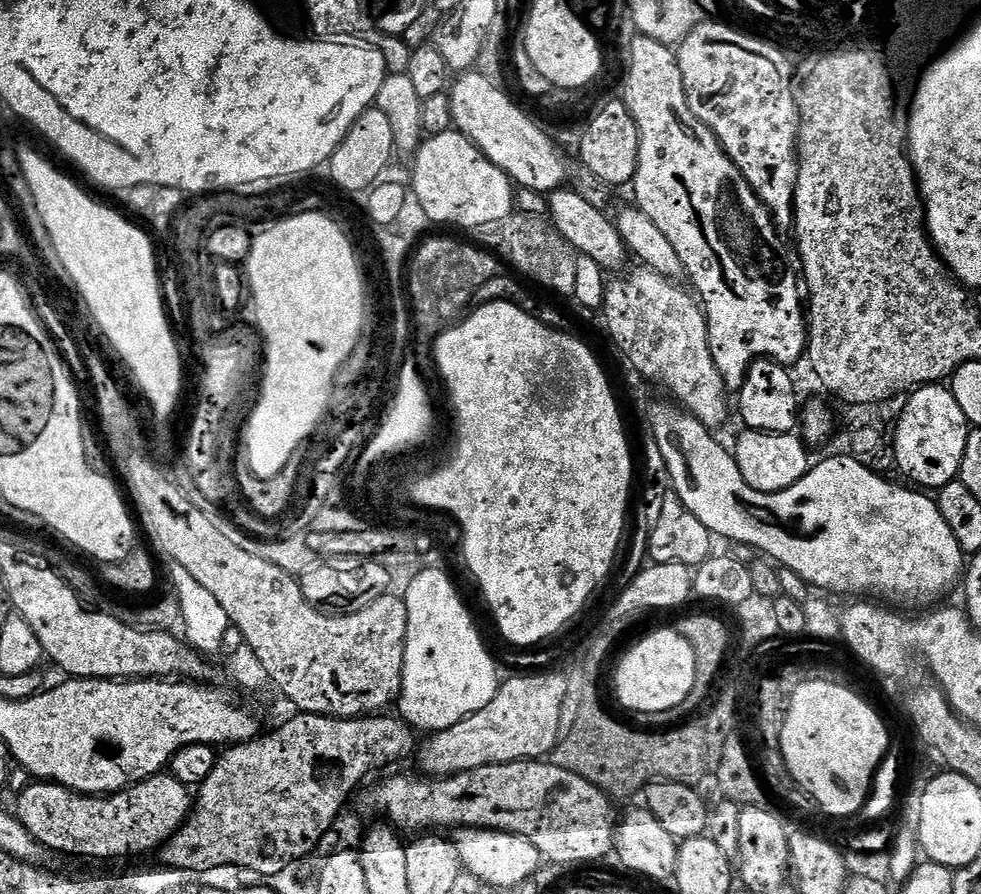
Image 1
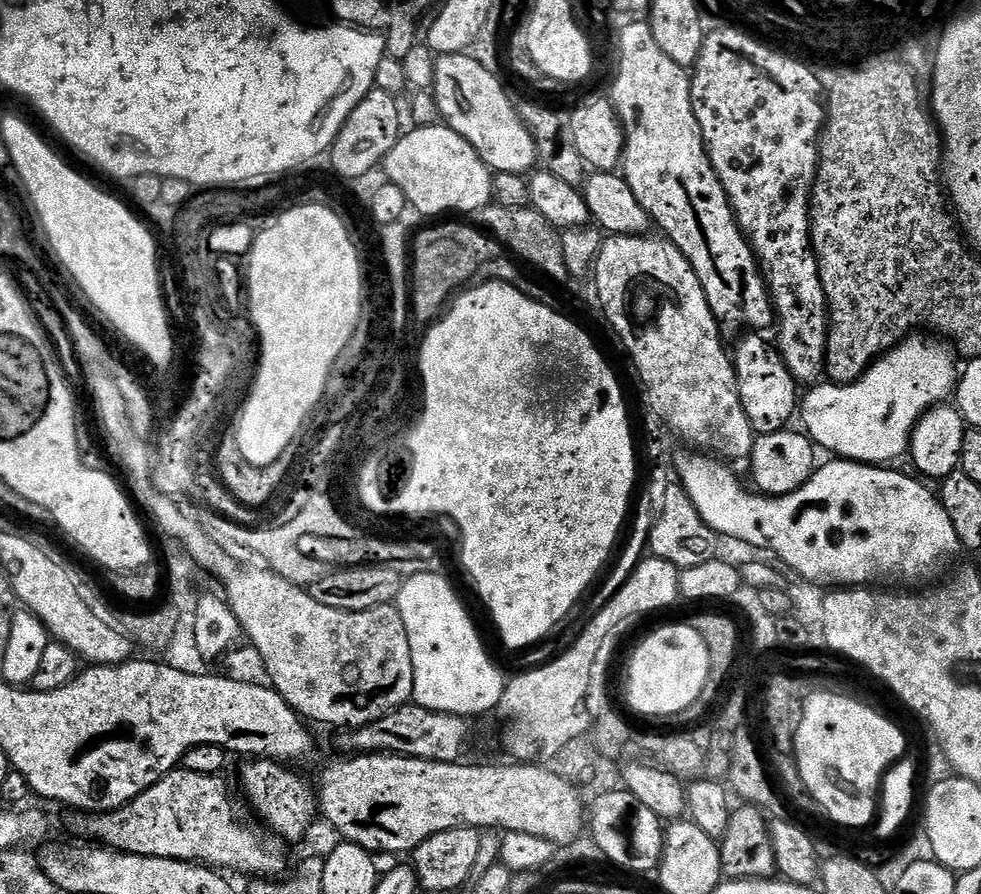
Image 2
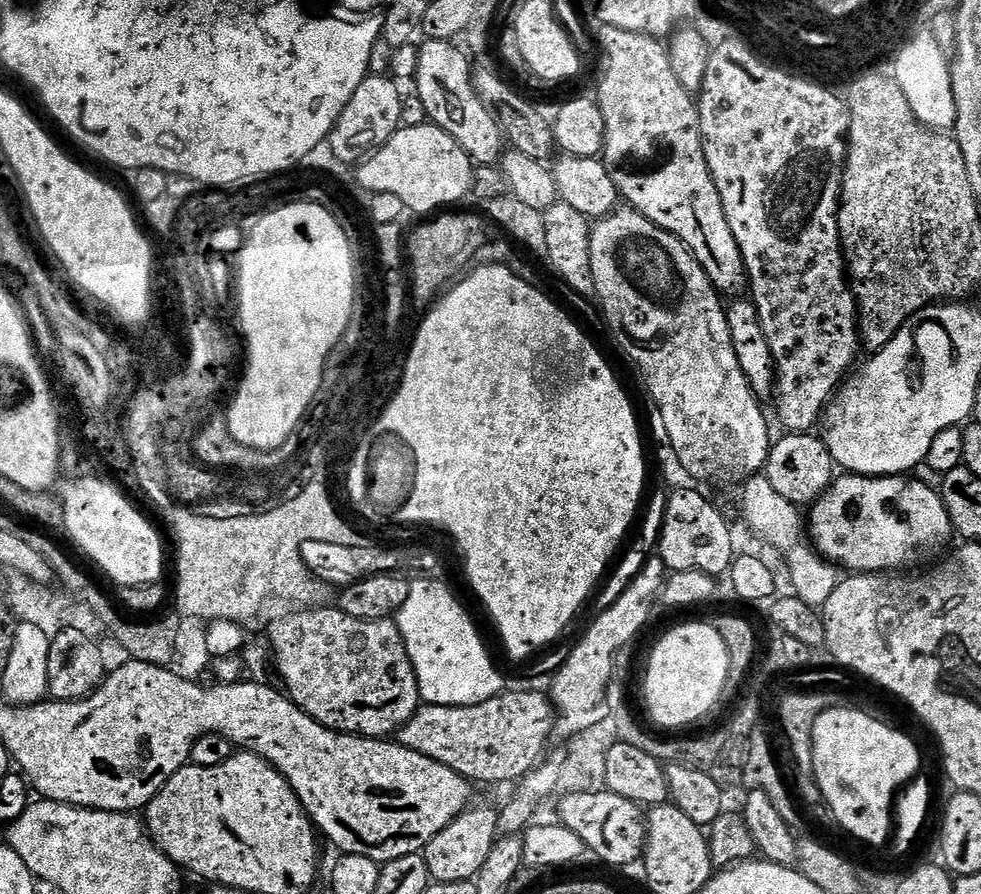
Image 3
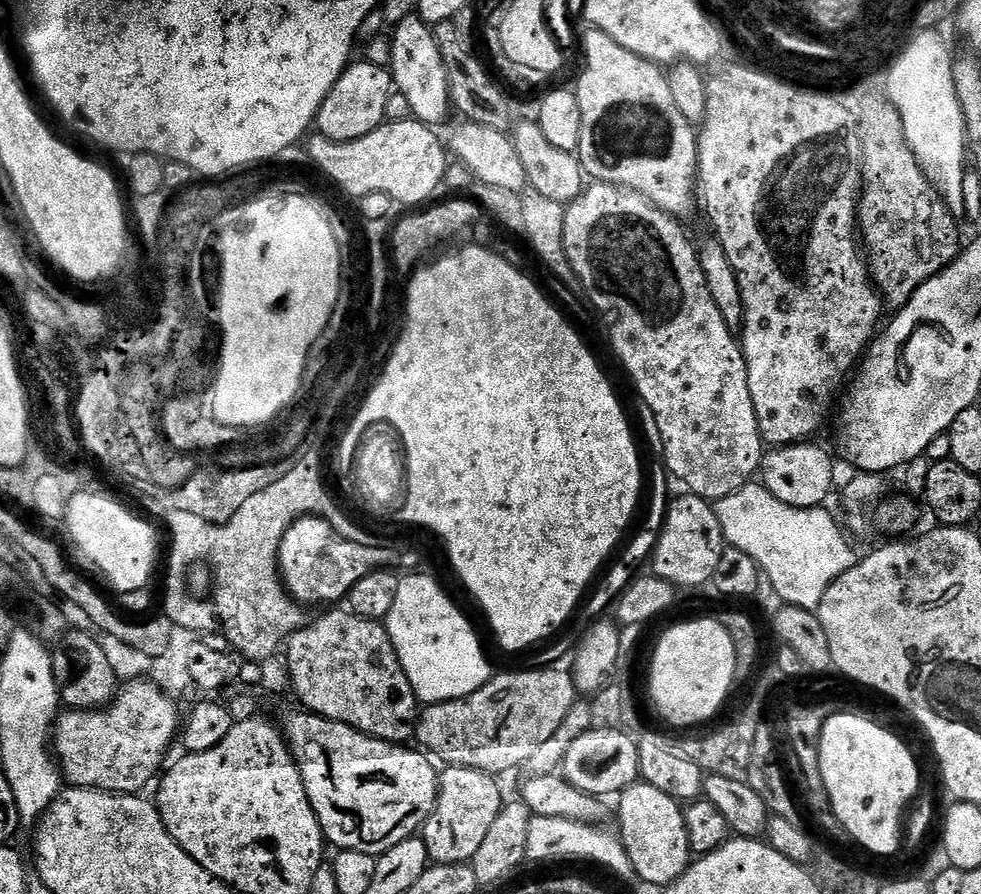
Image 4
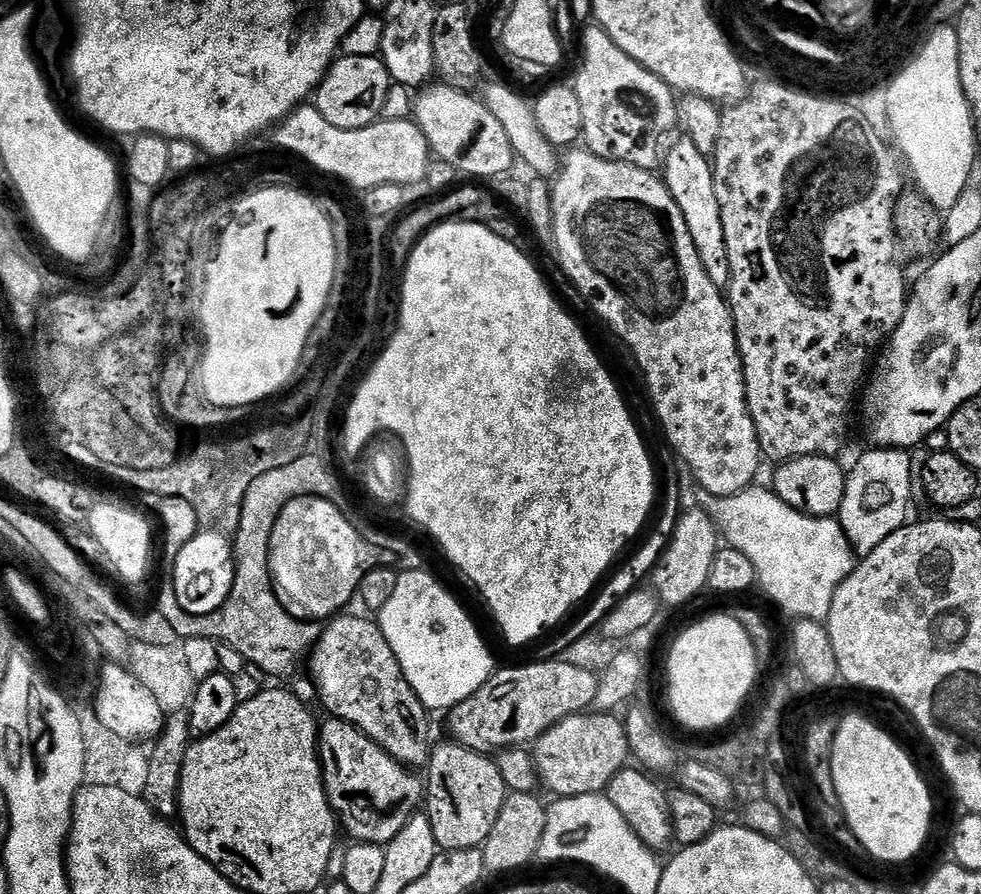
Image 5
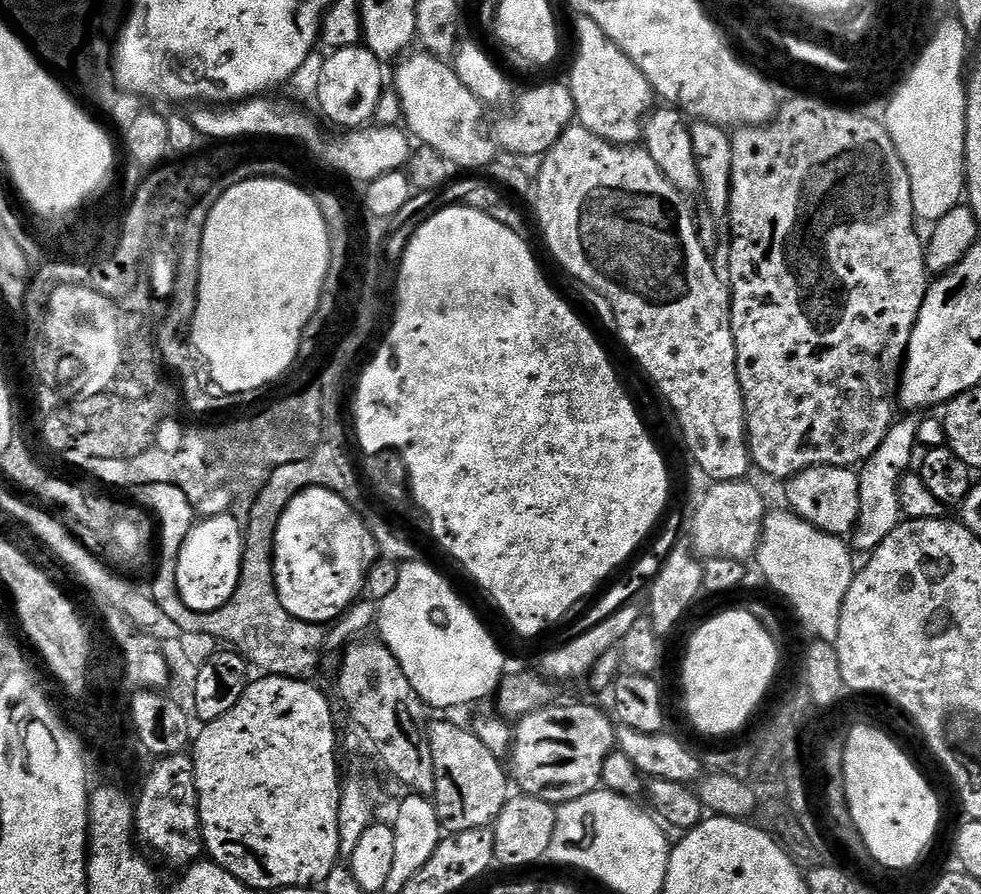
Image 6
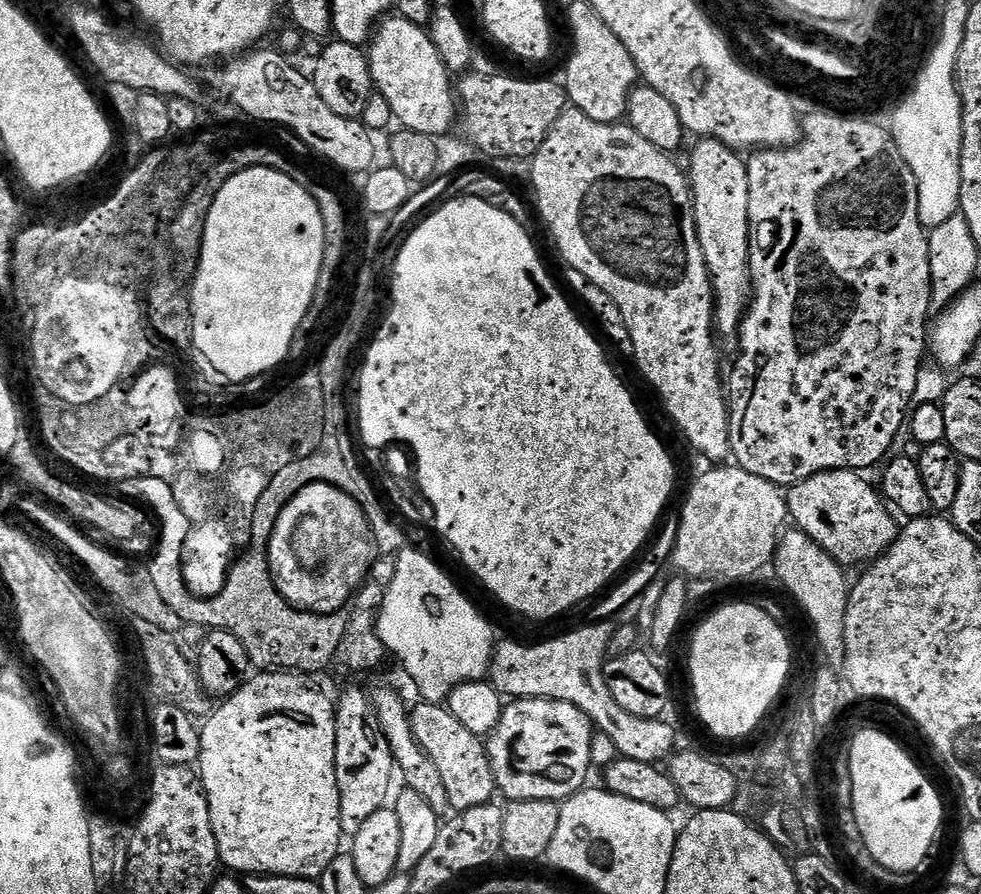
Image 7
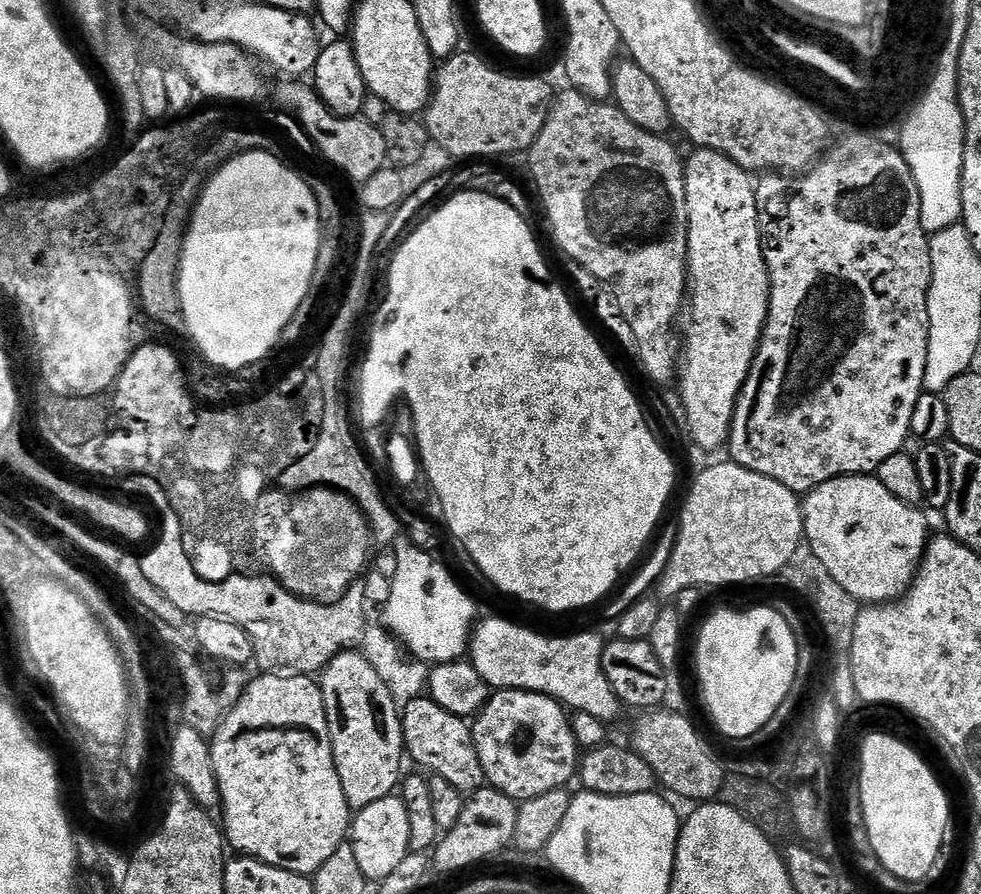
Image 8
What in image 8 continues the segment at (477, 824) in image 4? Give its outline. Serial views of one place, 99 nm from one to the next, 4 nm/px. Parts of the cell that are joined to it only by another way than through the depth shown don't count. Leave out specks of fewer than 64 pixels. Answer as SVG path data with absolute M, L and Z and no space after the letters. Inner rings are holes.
M431 698L416 699L402 711L404 722L404 747L407 755L421 764L425 773L446 778L450 786L460 792L471 794L485 787L486 781L482 762L478 762L478 750L472 741L469 721L462 716L455 716Z

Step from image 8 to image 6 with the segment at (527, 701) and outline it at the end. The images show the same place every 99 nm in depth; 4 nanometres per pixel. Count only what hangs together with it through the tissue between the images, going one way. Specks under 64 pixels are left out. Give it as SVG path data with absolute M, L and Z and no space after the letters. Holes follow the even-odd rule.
M559 704L532 712L515 725L510 745L510 776L521 793L554 805L597 791L606 758L618 744L613 721L592 704Z

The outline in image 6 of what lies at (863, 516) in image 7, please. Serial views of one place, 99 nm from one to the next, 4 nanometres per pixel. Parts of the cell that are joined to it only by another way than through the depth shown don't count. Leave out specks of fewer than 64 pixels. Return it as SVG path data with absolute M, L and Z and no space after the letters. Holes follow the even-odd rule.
M807 468L787 481L787 507L822 532L847 537L859 522L859 475L852 468Z

